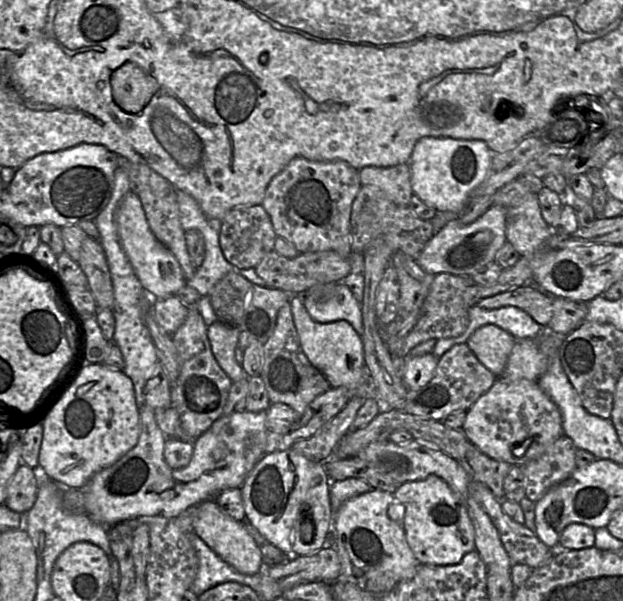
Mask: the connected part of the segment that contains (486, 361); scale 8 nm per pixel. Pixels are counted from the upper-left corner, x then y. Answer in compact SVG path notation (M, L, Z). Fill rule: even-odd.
M493 324L480 327L467 341L478 360L498 378L505 370L515 343L510 333Z

